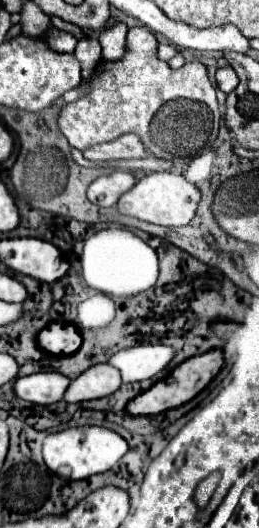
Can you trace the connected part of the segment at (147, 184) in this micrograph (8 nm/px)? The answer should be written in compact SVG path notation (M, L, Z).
M167 171L167 173L151 173L139 179L137 185L117 201L117 209L123 215L131 215L147 223L155 223L163 227L183 227L189 225L191 219L195 217L199 199L201 193L193 183L189 183L181 173Z

